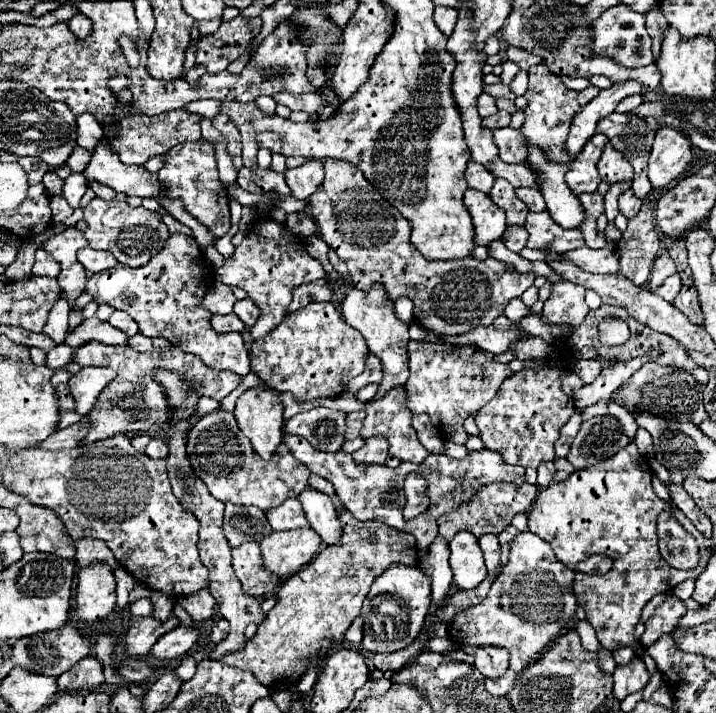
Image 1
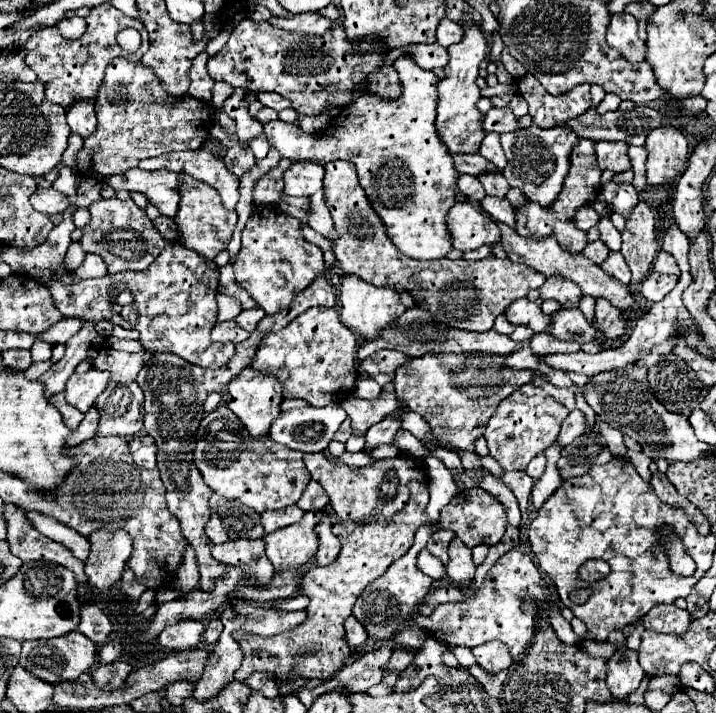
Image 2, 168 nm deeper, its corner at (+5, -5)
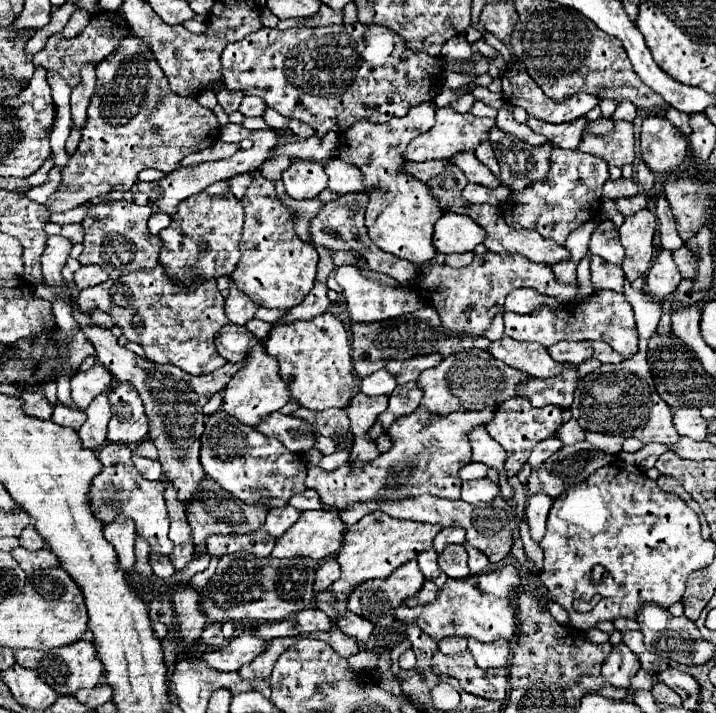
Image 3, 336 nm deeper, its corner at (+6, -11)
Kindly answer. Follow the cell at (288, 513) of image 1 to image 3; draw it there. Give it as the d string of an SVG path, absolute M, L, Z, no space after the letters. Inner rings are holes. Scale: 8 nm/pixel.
M288 504L288 508L272 508L268 510L268 516L266 516L266 522L264 522L264 530L278 538L282 536L290 526L296 524L296 520L300 518L300 512Z

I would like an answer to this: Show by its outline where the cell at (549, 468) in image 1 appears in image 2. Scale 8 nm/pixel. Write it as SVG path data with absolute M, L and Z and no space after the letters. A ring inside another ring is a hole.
M537 454L537 456L529 462L529 466L527 466L527 474L529 474L533 480L537 480L537 478L543 474L543 470L545 470L545 454Z

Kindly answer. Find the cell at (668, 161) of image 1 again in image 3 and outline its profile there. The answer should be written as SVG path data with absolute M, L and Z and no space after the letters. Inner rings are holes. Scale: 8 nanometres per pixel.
M650 116L642 124L640 150L642 160L654 174L668 176L682 166L688 144L682 132L678 132L678 128L674 128L666 118Z

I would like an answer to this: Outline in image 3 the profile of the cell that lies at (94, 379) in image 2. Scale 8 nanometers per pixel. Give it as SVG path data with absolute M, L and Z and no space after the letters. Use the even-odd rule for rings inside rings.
M98 362L88 372L76 372L70 382L72 402L74 402L76 410L84 412L98 394L102 394L106 388L110 388L110 384L112 384L110 372Z

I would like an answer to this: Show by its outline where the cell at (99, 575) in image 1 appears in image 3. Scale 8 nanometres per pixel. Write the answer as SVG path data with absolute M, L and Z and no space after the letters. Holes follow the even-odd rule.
M118 516L114 524L104 526L104 538L116 548L118 554L118 564L122 570L132 570L136 556L134 556L134 540L136 540L136 530L134 522Z

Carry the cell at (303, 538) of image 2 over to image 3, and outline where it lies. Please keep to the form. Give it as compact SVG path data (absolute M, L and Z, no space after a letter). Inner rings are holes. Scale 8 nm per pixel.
M306 510L300 520L276 540L272 558L314 558L322 560L338 552L346 524L334 510Z

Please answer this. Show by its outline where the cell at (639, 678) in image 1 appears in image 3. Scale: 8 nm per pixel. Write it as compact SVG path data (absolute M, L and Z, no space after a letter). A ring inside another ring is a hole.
M626 644L614 646L602 664L604 680L608 684L612 684L616 688L624 688L624 690L630 688L630 680L636 676L638 670L640 670L640 660L636 658L636 654L630 648L626 648Z

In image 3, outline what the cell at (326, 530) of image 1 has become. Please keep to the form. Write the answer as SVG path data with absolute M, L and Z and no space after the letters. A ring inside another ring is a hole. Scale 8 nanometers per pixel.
M332 556L326 558L326 560L318 566L318 570L316 570L314 590L316 590L316 592L328 590L330 584L332 584L334 580L338 580L338 576L340 576L340 564L338 564L336 558L332 558Z

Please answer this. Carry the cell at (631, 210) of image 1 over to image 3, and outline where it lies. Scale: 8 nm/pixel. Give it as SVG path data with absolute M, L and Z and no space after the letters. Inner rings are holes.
M620 178L616 182L608 180L604 184L604 198L610 198L610 200L622 198L622 196L636 196L636 194L638 194L638 184L634 180Z

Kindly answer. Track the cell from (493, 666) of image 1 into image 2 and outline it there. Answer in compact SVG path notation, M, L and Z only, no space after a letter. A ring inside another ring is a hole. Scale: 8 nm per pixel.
M485 642L481 646L471 648L471 652L475 654L477 664L489 674L507 670L513 664L513 658L511 658L507 646L503 646L501 642Z

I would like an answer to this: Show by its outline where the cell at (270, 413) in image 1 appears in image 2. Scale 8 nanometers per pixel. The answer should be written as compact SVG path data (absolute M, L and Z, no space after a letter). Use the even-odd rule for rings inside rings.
M245 368L239 376L235 376L229 384L227 384L227 396L225 396L225 404L229 406L229 410L233 414L237 414L237 418L245 424L245 428L249 430L251 438L263 438L269 434L269 426L271 422L279 416L281 412L281 402L283 402L283 386L281 382L267 372L259 372L255 368Z

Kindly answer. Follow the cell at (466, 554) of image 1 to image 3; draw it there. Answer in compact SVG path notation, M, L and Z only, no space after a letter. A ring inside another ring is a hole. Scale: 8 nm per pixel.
M446 546L444 552L440 554L438 558L438 564L440 568L446 572L448 578L454 578L454 580L460 580L460 578L466 578L470 572L468 572L468 554L466 554L466 548L464 546Z

